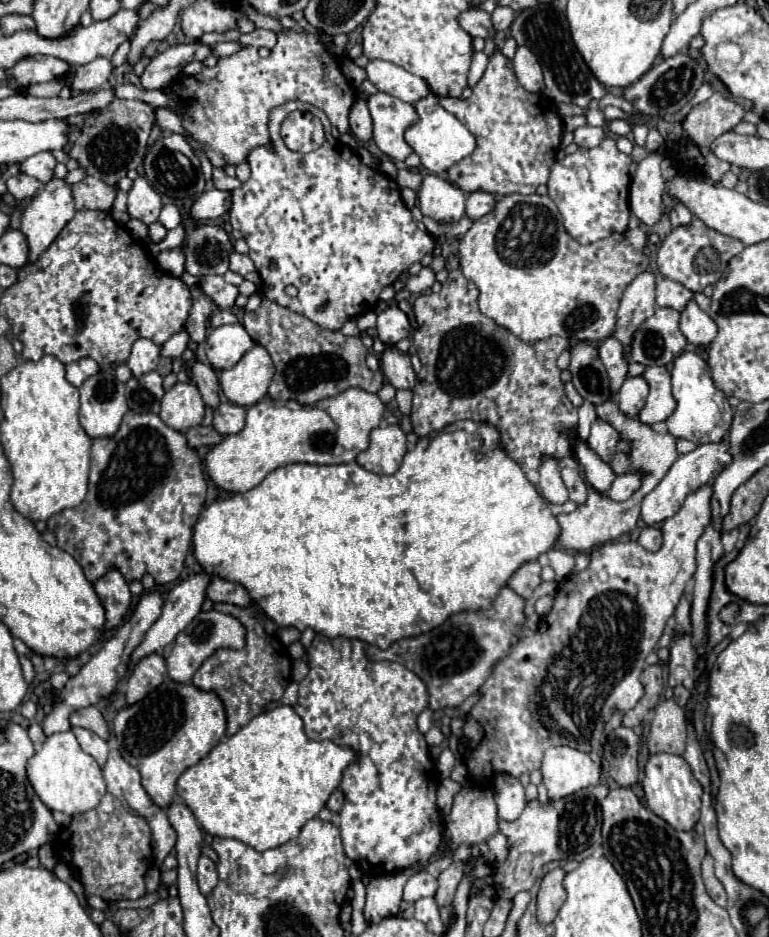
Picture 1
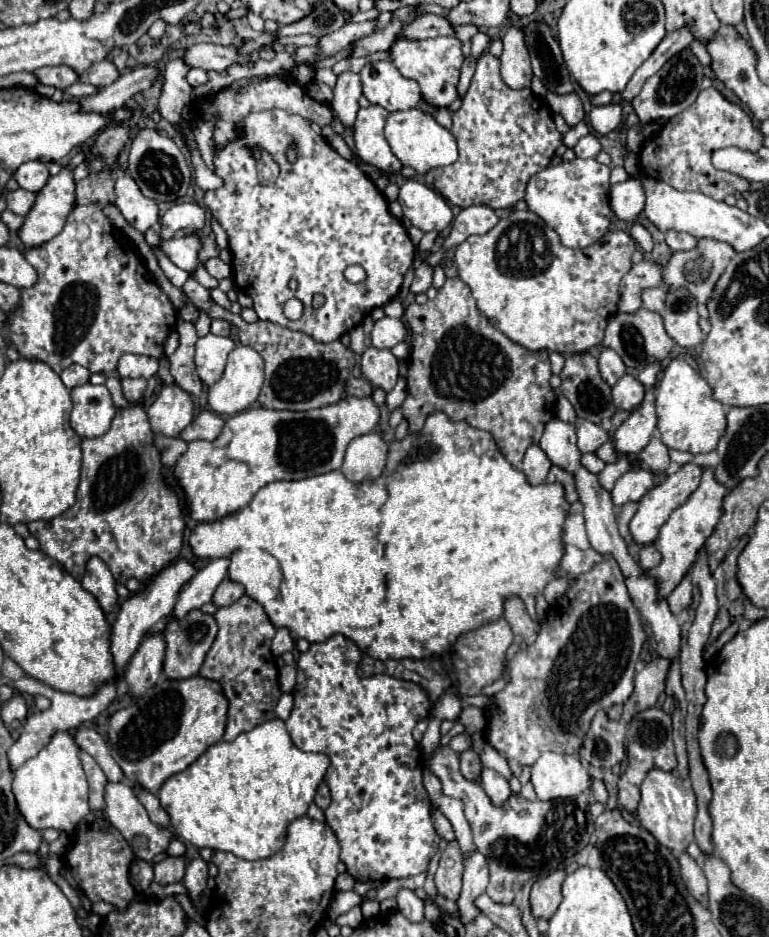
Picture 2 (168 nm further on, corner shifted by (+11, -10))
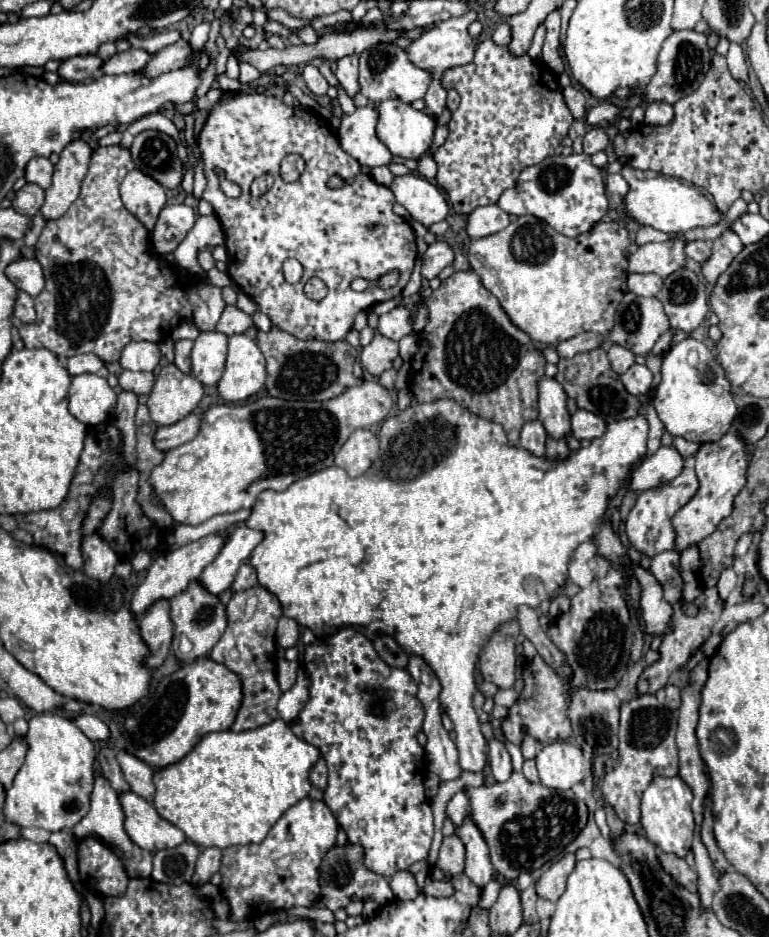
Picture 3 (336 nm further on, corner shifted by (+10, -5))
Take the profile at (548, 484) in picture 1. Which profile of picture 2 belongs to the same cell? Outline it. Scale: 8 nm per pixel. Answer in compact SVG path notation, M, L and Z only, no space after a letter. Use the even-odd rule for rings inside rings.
M531 445L523 457L523 473L527 475L529 483L533 483L533 485L543 483L549 469L551 469L551 461L545 455L545 451L539 445Z

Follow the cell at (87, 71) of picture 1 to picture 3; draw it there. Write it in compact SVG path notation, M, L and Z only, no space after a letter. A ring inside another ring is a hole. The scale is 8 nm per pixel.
M130 48L130 50L126 50L126 52L120 52L120 54L114 54L112 58L108 58L108 60L104 60L104 64L102 64L102 74L136 74L136 72L140 72L144 66L146 66L146 62L150 60L150 56L152 54L148 54L148 52L144 52L144 50L134 50L134 48Z

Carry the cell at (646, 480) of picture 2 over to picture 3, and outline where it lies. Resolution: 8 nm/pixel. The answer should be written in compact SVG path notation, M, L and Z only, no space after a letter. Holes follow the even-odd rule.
M660 446L656 454L644 458L632 472L628 480L628 488L636 492L644 492L656 488L660 484L668 484L678 476L684 468L682 456L674 448Z

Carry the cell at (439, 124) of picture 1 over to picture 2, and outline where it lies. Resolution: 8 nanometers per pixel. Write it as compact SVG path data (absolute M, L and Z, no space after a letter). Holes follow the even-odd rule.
M417 107L391 113L385 123L385 139L391 145L391 151L395 153L395 157L403 165L413 167L419 175L425 175L429 169L445 167L457 161L457 143L453 135L447 129L443 129L431 115L419 111Z

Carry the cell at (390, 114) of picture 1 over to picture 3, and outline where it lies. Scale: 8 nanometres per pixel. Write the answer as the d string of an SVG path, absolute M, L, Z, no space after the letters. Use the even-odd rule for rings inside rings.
M364 106L356 108L354 114L342 116L338 128L338 140L346 154L356 158L362 166L388 166L392 162L390 150L376 136L378 108Z

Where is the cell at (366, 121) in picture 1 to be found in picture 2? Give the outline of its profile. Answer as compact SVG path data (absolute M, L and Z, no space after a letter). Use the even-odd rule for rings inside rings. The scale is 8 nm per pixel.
M345 71L337 77L335 85L335 97L331 101L331 109L339 115L341 123L345 127L351 127L355 123L357 111L359 111L359 97L361 97L361 79L353 71Z

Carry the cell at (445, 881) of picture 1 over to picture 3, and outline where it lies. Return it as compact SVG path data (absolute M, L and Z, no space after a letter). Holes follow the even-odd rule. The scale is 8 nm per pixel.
M456 834L444 838L436 866L446 878L454 878L464 872L464 844Z

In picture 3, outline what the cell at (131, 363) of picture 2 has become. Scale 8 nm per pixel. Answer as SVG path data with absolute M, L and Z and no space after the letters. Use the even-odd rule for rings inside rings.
M130 342L122 350L120 366L126 370L152 372L160 362L160 350L154 342Z

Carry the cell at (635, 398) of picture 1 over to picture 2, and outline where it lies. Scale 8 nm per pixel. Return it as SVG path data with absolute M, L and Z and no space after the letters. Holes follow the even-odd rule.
M625 375L621 377L621 381L613 385L613 403L617 409L629 411L635 405L639 405L643 397L645 397L645 387L633 375Z

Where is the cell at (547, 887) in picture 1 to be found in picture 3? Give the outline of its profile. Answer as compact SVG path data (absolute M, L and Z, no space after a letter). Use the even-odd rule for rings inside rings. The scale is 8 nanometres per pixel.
M566 854L558 862L554 862L536 882L536 894L544 900L556 902L566 890L566 878L572 872L574 864L576 864L574 854Z

